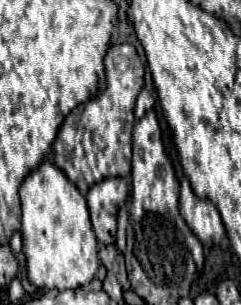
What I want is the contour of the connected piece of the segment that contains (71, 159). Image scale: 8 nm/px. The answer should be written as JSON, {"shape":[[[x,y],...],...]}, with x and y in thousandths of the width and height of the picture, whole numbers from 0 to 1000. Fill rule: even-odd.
{"shape":[[[469,148],[432,187],[432,239],[440,292],[373,325],[324,377],[307,364],[274,377],[249,416],[266,462],[249,462],[232,443],[216,469],[224,541],[266,561],[266,574],[340,626],[340,639],[357,639],[357,620],[415,597],[415,587],[539,574],[556,331],[598,279],[598,213],[548,148]]]}

